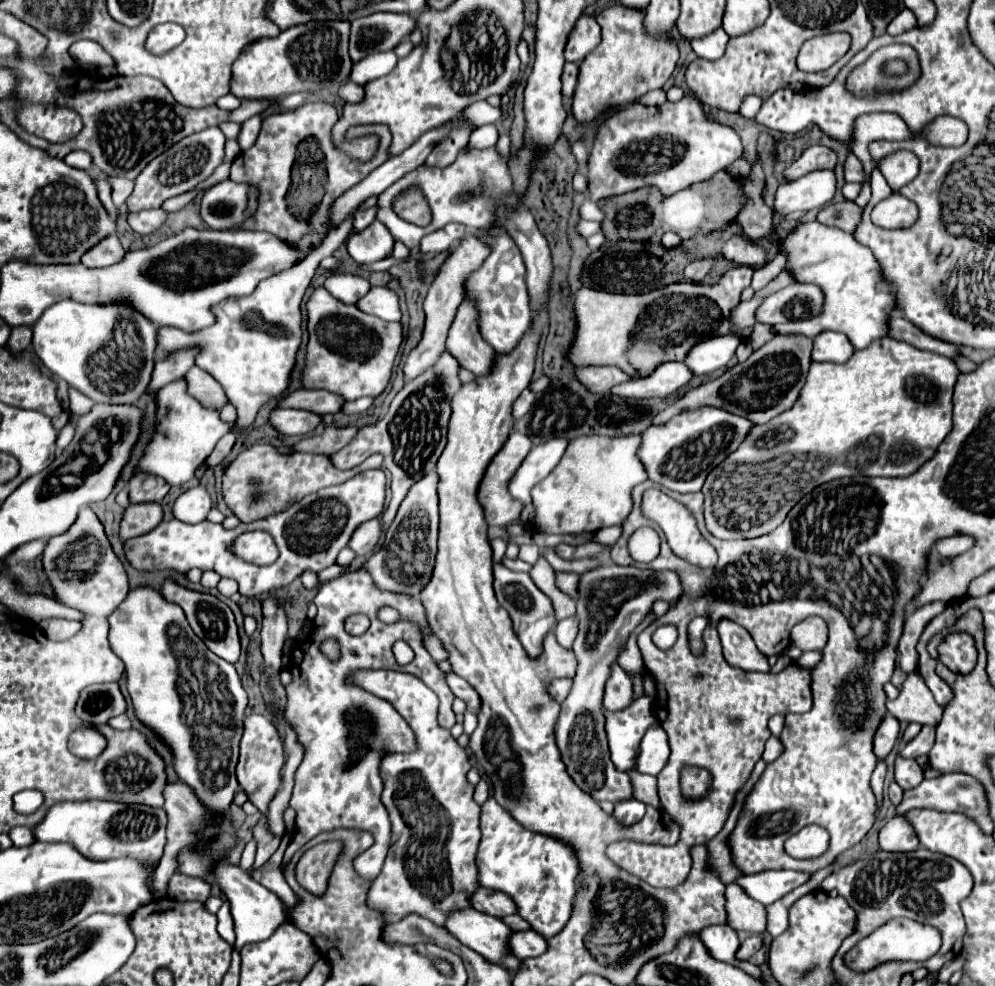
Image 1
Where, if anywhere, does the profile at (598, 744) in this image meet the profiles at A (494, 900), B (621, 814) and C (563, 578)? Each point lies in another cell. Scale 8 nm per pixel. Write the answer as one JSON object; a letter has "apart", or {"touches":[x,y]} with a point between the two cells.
{"A":"apart","B":{"touches":[623,800]},"C":{"touches":[578,587]}}

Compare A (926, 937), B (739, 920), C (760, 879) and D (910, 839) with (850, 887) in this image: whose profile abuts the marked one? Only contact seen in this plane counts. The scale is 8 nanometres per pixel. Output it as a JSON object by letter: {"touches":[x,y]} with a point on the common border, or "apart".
{"A":{"touches":[909,919]},"B":{"touches":[766,918]},"C":{"touches":[789,892]},"D":{"touches":[900,852]}}

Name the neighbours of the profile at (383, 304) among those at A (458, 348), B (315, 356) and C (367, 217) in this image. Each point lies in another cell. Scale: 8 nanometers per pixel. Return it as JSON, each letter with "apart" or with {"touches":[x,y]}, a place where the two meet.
{"A":"apart","B":{"touches":[375,315]},"C":"apart"}

